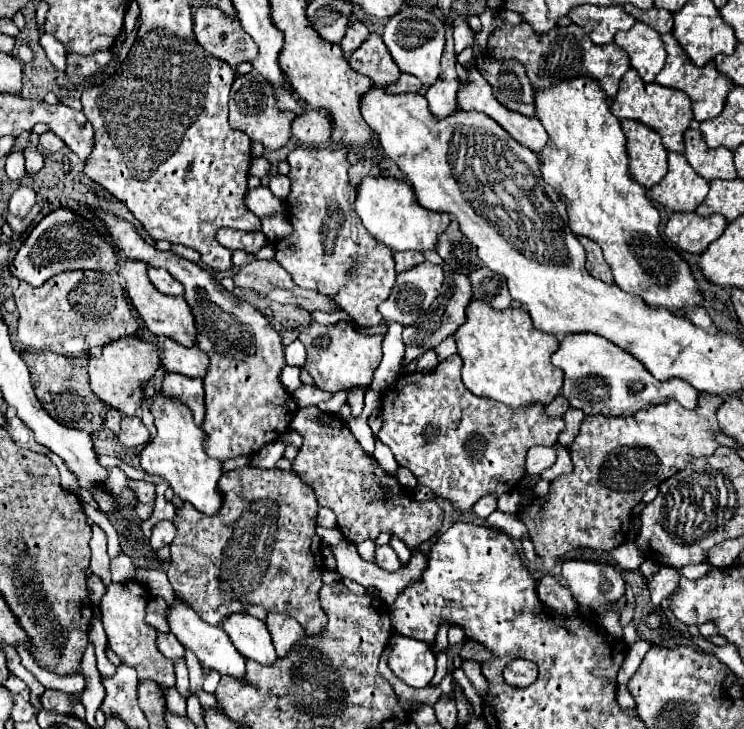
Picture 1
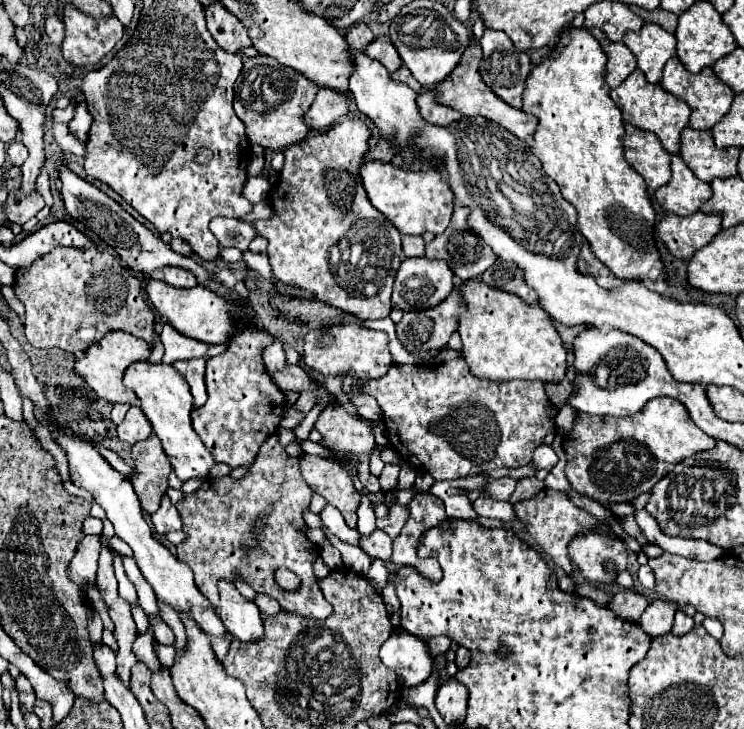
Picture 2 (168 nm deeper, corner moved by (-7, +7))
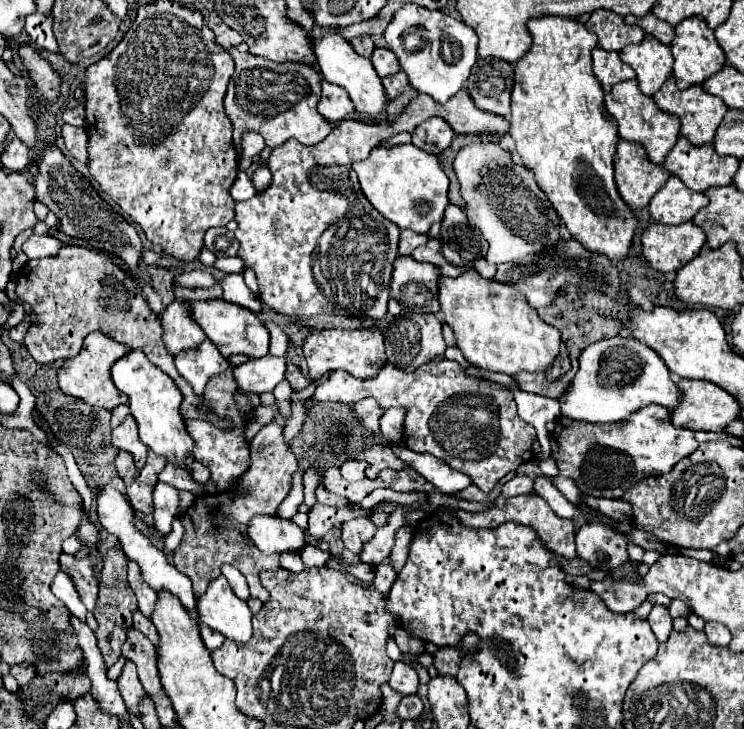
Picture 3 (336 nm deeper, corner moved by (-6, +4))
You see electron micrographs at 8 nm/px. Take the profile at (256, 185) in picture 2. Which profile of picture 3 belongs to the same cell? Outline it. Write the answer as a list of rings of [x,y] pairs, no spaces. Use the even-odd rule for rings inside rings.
[[[238,171],[236,181],[230,187],[230,197],[234,201],[246,201],[246,199],[250,199],[254,195],[254,191],[256,189],[252,187],[252,181],[246,177],[246,173],[244,171]]]

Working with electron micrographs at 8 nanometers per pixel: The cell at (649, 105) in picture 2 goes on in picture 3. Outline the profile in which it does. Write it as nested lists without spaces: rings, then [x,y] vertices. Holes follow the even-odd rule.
[[[624,81],[614,85],[614,89],[610,89],[604,95],[604,107],[606,111],[612,115],[612,119],[618,125],[618,137],[624,141],[636,141],[646,149],[646,157],[656,163],[662,165],[666,153],[674,147],[674,143],[678,141],[678,119],[670,117],[668,113],[658,111],[658,107],[654,105],[652,97],[646,97],[640,93],[636,81]]]

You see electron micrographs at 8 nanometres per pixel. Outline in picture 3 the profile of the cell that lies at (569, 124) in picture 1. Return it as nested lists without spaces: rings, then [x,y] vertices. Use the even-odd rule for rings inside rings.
[[[542,15],[530,19],[526,27],[532,35],[532,47],[514,65],[510,137],[516,143],[522,163],[534,173],[538,187],[550,199],[570,235],[592,253],[602,253],[610,259],[622,261],[630,249],[638,221],[632,209],[618,195],[614,183],[612,157],[618,145],[618,131],[610,113],[606,113],[602,103],[604,91],[592,71],[590,53],[598,45],[596,37],[582,23],[574,23],[572,17]]]

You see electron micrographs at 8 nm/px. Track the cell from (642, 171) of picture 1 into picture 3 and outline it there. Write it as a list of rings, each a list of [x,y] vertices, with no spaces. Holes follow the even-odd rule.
[[[620,141],[614,155],[614,181],[620,197],[630,209],[648,207],[654,193],[668,181],[662,165],[648,161],[642,145]]]

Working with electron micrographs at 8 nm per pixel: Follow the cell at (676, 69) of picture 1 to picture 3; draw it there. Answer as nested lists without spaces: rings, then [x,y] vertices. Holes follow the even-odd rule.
[[[670,77],[660,91],[656,91],[652,95],[654,103],[658,105],[658,109],[662,109],[664,113],[670,113],[674,117],[680,119],[680,135],[686,137],[692,145],[706,145],[706,143],[712,143],[714,139],[714,133],[722,121],[722,117],[726,115],[726,105],[722,105],[722,99],[720,97],[714,97],[714,95],[706,95],[704,89],[700,85],[694,85],[686,91],[680,91],[676,87],[676,81],[674,77]]]

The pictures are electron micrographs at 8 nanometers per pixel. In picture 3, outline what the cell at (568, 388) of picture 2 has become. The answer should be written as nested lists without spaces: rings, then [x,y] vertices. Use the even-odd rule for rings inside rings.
[[[560,343],[560,353],[554,359],[554,363],[550,365],[550,369],[546,371],[546,379],[548,381],[556,381],[560,375],[564,375],[570,369],[570,359],[568,359],[568,349],[564,343]]]

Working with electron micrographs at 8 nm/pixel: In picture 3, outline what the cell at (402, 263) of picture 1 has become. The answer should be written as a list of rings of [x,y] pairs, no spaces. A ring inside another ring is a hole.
[[[410,229],[406,231],[400,231],[400,243],[398,243],[398,253],[400,255],[410,255],[418,245],[424,245],[428,241],[428,235],[420,235],[420,233],[414,233]]]

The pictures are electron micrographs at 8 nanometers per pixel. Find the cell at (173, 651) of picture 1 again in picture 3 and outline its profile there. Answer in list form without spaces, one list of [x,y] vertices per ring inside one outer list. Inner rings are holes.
[[[134,611],[134,615],[132,615],[132,625],[134,625],[134,629],[140,629],[154,645],[158,643],[158,631],[154,629],[152,621],[150,621],[146,615],[142,615],[142,611]]]

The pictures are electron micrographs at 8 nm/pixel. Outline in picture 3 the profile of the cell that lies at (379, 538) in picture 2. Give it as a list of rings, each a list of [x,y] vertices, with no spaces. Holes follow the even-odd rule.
[[[356,517],[352,521],[346,521],[342,525],[342,543],[348,551],[358,553],[362,545],[374,535],[374,525],[368,521],[368,517]]]

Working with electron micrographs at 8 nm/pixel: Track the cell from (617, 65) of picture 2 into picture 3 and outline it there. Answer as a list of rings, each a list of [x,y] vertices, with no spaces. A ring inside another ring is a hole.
[[[596,47],[592,51],[592,61],[594,61],[594,73],[596,73],[604,93],[608,93],[616,83],[630,81],[636,77],[634,69],[630,69],[630,65],[624,65],[620,61],[618,53],[610,53],[610,51]]]

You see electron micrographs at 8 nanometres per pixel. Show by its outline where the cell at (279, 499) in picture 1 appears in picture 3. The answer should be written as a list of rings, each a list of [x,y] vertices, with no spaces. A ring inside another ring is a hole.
[[[272,421],[266,427],[262,427],[250,443],[250,469],[240,477],[240,483],[248,489],[248,495],[240,497],[234,491],[218,495],[202,495],[180,517],[186,533],[182,543],[174,551],[172,565],[180,573],[190,577],[196,595],[202,595],[206,591],[206,585],[220,575],[220,567],[224,563],[230,563],[246,577],[250,587],[250,597],[260,599],[262,603],[270,599],[270,595],[266,593],[266,589],[258,579],[258,573],[262,569],[278,569],[280,555],[266,557],[264,553],[258,553],[258,549],[254,549],[254,543],[248,541],[246,537],[246,525],[256,515],[276,515],[278,505],[286,499],[286,495],[292,489],[292,475],[296,473],[296,469],[298,461],[282,437],[282,425]]]

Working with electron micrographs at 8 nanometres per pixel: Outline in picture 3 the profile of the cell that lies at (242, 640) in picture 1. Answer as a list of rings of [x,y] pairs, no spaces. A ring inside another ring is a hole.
[[[222,575],[212,579],[208,591],[198,597],[196,611],[202,625],[208,625],[232,641],[246,643],[252,637],[252,613],[246,601],[234,595]]]

